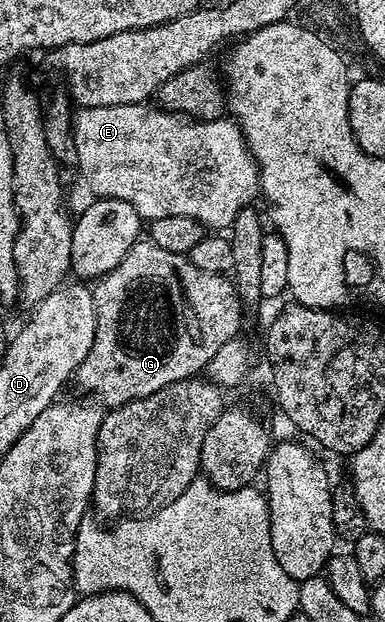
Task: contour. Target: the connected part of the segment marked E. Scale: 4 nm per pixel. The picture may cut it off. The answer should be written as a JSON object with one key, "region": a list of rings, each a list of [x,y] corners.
{"region":[[[149,102],[99,106],[81,108],[74,115],[73,133],[79,150],[77,168],[85,175],[90,190],[94,192],[92,195],[106,200],[122,200],[135,206],[142,221],[183,214],[195,218],[206,229],[225,230],[232,225],[239,210],[250,207],[253,199],[258,199],[261,176],[257,172],[257,162],[249,152],[241,127],[232,119],[191,120]]]}

